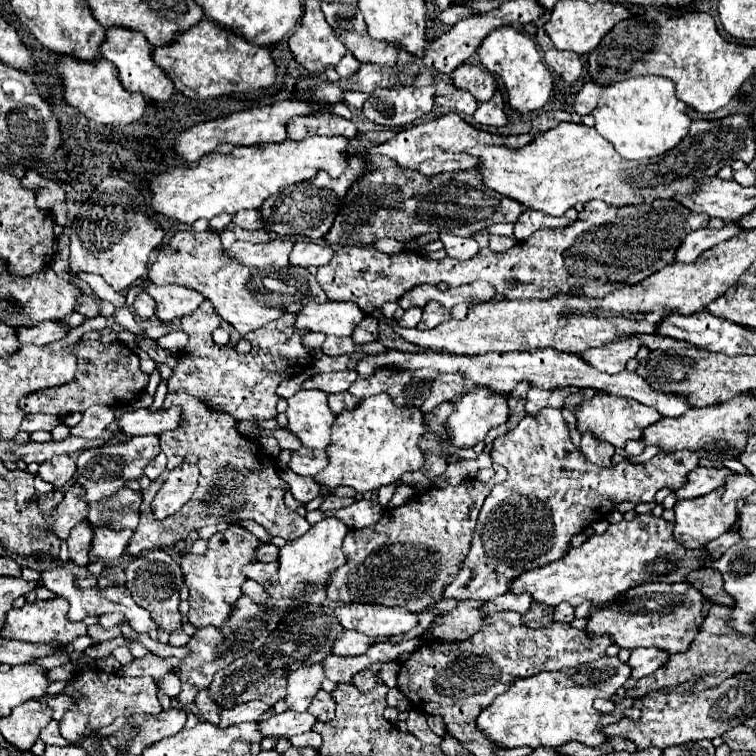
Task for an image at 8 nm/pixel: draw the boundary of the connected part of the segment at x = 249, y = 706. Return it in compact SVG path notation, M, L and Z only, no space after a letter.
M252 700L252 702L244 702L240 706L234 706L232 710L222 710L222 720L220 726L228 728L232 724L240 724L240 722L254 722L258 720L262 714L266 714L270 710L270 706L264 706L264 702L260 700Z

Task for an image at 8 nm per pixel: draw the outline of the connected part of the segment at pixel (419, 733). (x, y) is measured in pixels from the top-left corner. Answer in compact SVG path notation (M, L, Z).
M410 710L406 721L408 732L416 736L422 743L428 745L440 745L442 738L435 735L427 724L426 715L417 710Z

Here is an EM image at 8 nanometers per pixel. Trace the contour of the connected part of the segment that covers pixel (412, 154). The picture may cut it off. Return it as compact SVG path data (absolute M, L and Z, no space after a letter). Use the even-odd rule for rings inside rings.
M450 112L450 114L444 114L436 120L424 122L418 126L410 126L410 128L398 132L392 140L388 140L388 142L384 142L368 152L388 156L404 168L412 168L412 170L418 170L422 174L434 176L440 172L464 170L464 168L476 166L476 158L472 158L470 154L464 152L468 146L468 136L476 136L476 128L470 126L466 120L462 120L458 114Z

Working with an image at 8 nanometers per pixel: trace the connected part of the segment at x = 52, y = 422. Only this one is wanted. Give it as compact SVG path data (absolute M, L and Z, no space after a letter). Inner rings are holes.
M28 414L24 418L24 422L20 424L22 428L20 430L26 430L26 432L36 432L36 430L52 430L56 426L62 424L62 418L56 418L56 416L46 416L46 414Z

